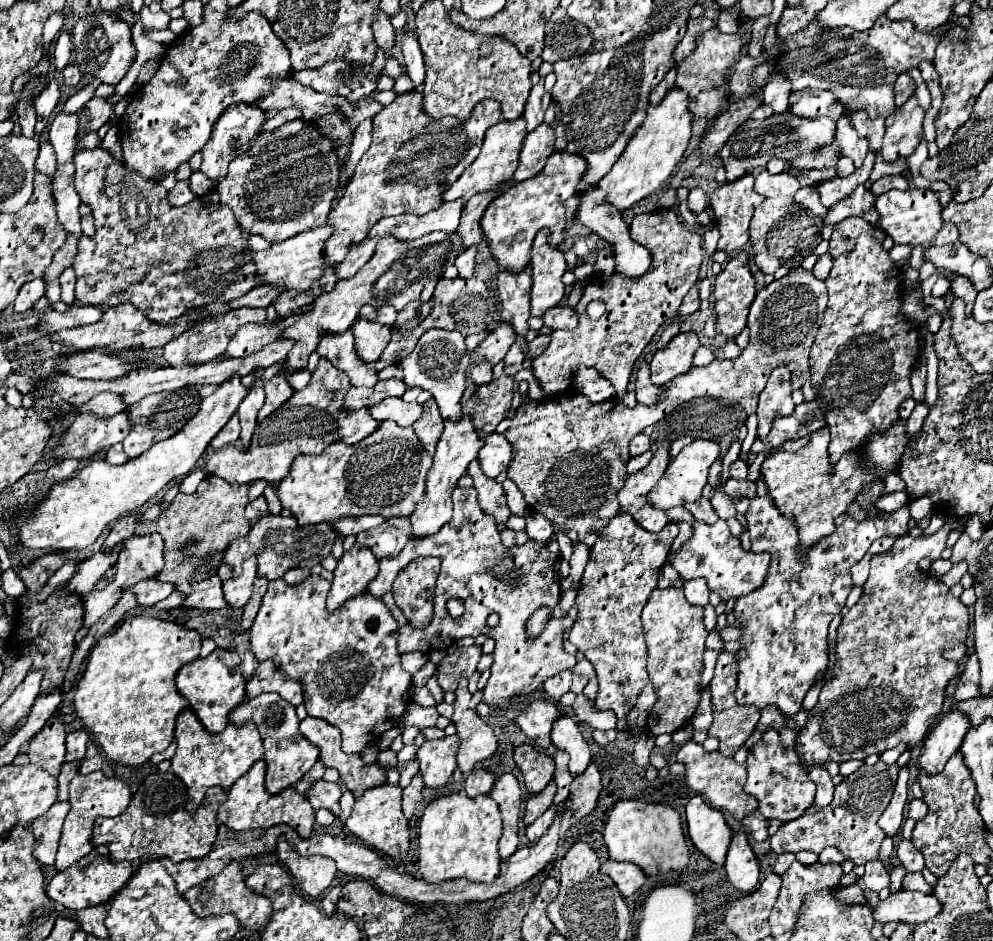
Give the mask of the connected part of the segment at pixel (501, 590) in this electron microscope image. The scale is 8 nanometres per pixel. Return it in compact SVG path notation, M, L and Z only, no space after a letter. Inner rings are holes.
M454 489L454 517L448 525L444 525L436 535L428 535L422 539L410 539L400 555L392 559L380 559L380 571L376 579L368 585L368 591L380 597L388 609L392 611L394 619L398 621L398 651L412 653L412 651L434 651L446 649L454 641L462 637L478 637L486 635L496 641L496 665L492 665L490 681L484 689L484 703L494 709L508 709L516 697L530 695L544 685L546 679L558 675L564 669L572 669L576 665L576 657L564 651L564 625L562 617L566 613L558 607L560 601L560 553L554 555L548 547L540 541L528 539L524 545L518 547L504 547L500 541L500 531L496 521L478 505L476 489ZM418 557L442 557L442 571L436 583L436 597L434 597L434 619L432 623L418 631L414 629L404 613L396 607L392 599L392 581L396 579L398 571L406 567L410 561ZM450 597L460 597L466 605L466 613L460 619L452 619L446 613L446 601ZM542 605L548 605L558 615L552 615L548 627L542 635L534 641L526 639L526 619ZM490 613L498 613L500 623L498 627L486 627L486 619Z

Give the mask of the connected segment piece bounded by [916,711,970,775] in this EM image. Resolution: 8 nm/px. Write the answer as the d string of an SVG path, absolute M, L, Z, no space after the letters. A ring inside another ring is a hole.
M948 711L924 739L924 745L916 759L918 769L926 775L938 775L948 763L948 759L960 749L960 743L968 729L970 723L964 713Z

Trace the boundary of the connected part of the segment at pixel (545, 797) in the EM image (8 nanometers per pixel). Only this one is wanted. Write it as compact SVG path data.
M550 781L548 787L546 787L544 791L532 795L532 797L528 799L528 803L526 803L524 823L526 823L526 825L534 823L534 821L536 821L536 819L538 819L538 817L540 817L540 815L550 807L550 805L552 805L554 795L556 795L556 783L554 783L554 781Z

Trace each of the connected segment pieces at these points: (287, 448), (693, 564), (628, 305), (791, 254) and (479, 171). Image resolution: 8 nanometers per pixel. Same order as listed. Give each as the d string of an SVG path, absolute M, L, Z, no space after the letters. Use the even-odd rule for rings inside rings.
M320 359L310 383L302 391L296 391L278 411L274 411L256 427L248 451L240 451L234 445L222 447L208 457L204 473L222 477L228 483L250 483L254 479L266 479L272 483L282 481L288 475L290 465L298 455L316 455L324 451L332 441L342 441L348 445L358 443L376 429L378 421L374 421L366 409L342 409L342 401L348 389L348 375L332 367L332 363L328 363L326 359Z
M718 519L714 525L694 521L692 537L682 545L680 551L670 553L668 561L682 579L704 577L708 581L710 591L718 593L722 601L730 601L730 599L738 599L742 595L752 593L754 589L758 589L764 583L764 579L768 575L770 555L744 551L740 545L740 539L732 537L726 521Z
M658 209L650 215L636 215L630 225L630 235L636 239L636 243L648 247L652 255L652 267L640 279L624 279L612 273L608 279L596 277L586 285L586 291L576 305L580 327L576 331L554 331L546 351L532 359L532 369L544 397L564 393L570 387L572 369L584 365L594 367L602 377L606 377L622 399L638 355L650 343L660 325L670 323L672 317L678 315L684 295L698 281L702 263L702 235L686 227L680 221L676 209ZM594 299L606 303L606 313L598 321L590 321L586 315L586 307Z
M764 169L756 177L756 193L764 197L764 203L754 211L754 217L750 221L750 243L754 249L754 263L766 275L772 275L778 267L784 265L796 267L798 261L814 253L814 249L822 241L822 219L808 209L794 205L794 193L798 189L798 179L786 171L772 174Z
M522 117L516 121L500 121L494 127L490 127L484 137L480 155L476 157L476 161L470 167L464 169L464 173L458 177L458 181L452 187L448 187L448 191L442 195L442 199L444 201L454 201L454 199L468 201L476 193L498 191L506 181L512 179L512 175L518 167L518 153L520 153L524 139L526 139L526 123Z

